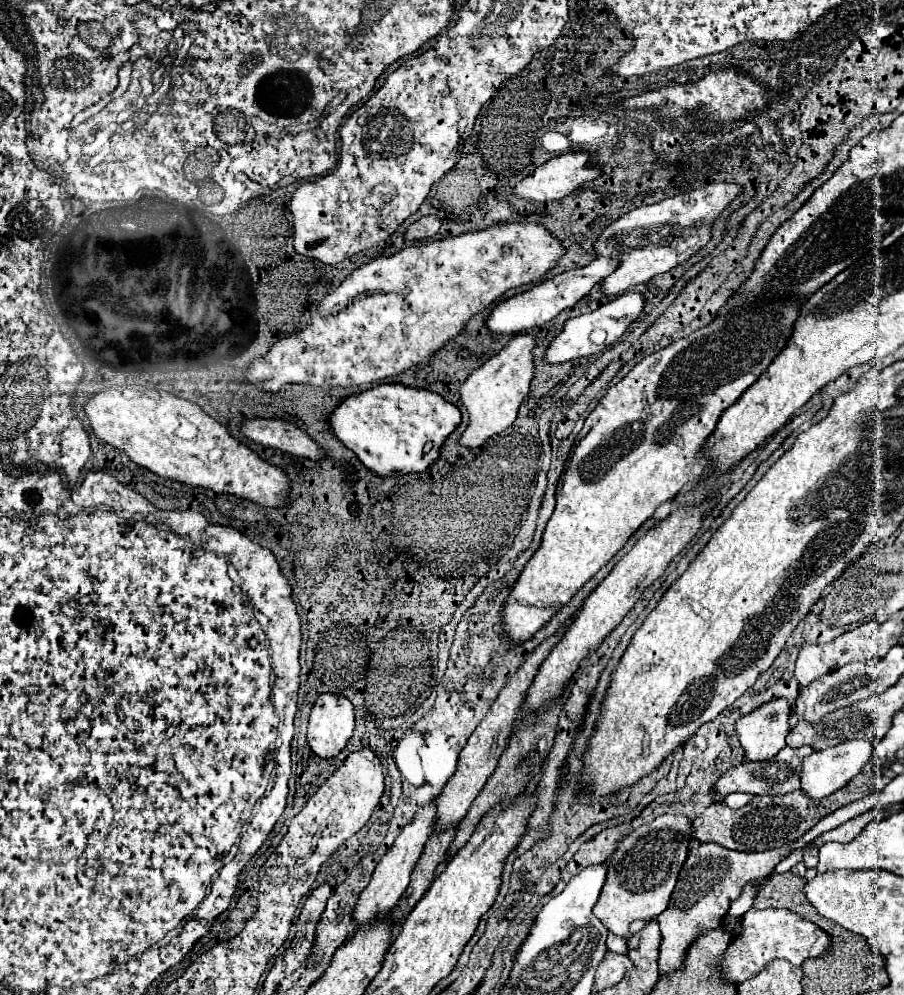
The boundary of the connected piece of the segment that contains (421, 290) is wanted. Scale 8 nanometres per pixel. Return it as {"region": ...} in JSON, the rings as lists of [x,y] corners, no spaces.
{"region":[[[497,224],[497,226],[491,226],[487,230],[481,230],[481,232],[467,232],[467,234],[461,234],[461,236],[453,236],[453,238],[445,238],[445,240],[439,240],[439,242],[431,242],[431,244],[417,244],[417,246],[411,246],[411,248],[405,248],[389,258],[377,258],[369,264],[363,264],[361,268],[353,270],[349,278],[345,278],[341,282],[341,286],[331,292],[319,306],[317,310],[313,312],[311,316],[311,322],[305,330],[301,330],[299,334],[293,334],[291,338],[283,338],[283,340],[277,340],[273,344],[273,348],[267,352],[267,356],[259,358],[259,360],[253,360],[247,368],[247,380],[249,382],[261,382],[261,388],[263,390],[269,390],[269,392],[277,392],[281,390],[283,384],[295,384],[295,382],[303,382],[303,384],[311,384],[311,386],[323,386],[323,384],[329,384],[329,386],[353,386],[353,384],[367,384],[367,382],[375,382],[375,380],[383,380],[383,378],[389,378],[393,374],[399,374],[407,368],[415,368],[423,362],[429,360],[429,356],[439,350],[449,338],[455,338],[461,330],[463,330],[463,324],[477,312],[489,308],[501,294],[505,294],[509,288],[517,288],[521,284],[527,284],[527,282],[533,282],[537,280],[539,276],[543,276],[549,268],[555,266],[555,262],[559,260],[559,256],[563,254],[563,248],[559,246],[559,242],[543,228],[543,226],[537,226],[537,224]]]}

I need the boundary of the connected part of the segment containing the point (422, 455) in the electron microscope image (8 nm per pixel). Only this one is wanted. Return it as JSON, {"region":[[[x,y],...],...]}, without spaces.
{"region":[[[397,382],[379,384],[371,390],[351,394],[329,414],[333,434],[353,450],[375,474],[423,472],[439,456],[445,438],[461,422],[461,412],[439,394]]]}

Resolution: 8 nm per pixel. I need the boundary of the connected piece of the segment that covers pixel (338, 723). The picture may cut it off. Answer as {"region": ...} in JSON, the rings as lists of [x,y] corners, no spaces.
{"region":[[[321,694],[311,706],[307,742],[321,758],[337,756],[353,734],[353,704],[345,696]]]}

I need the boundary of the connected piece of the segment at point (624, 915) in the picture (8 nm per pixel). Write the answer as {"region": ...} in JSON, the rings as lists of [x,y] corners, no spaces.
{"region":[[[665,814],[629,834],[609,858],[605,888],[593,908],[605,928],[617,936],[629,936],[629,924],[635,920],[653,920],[669,904],[677,874],[689,852],[691,824],[685,816]]]}

